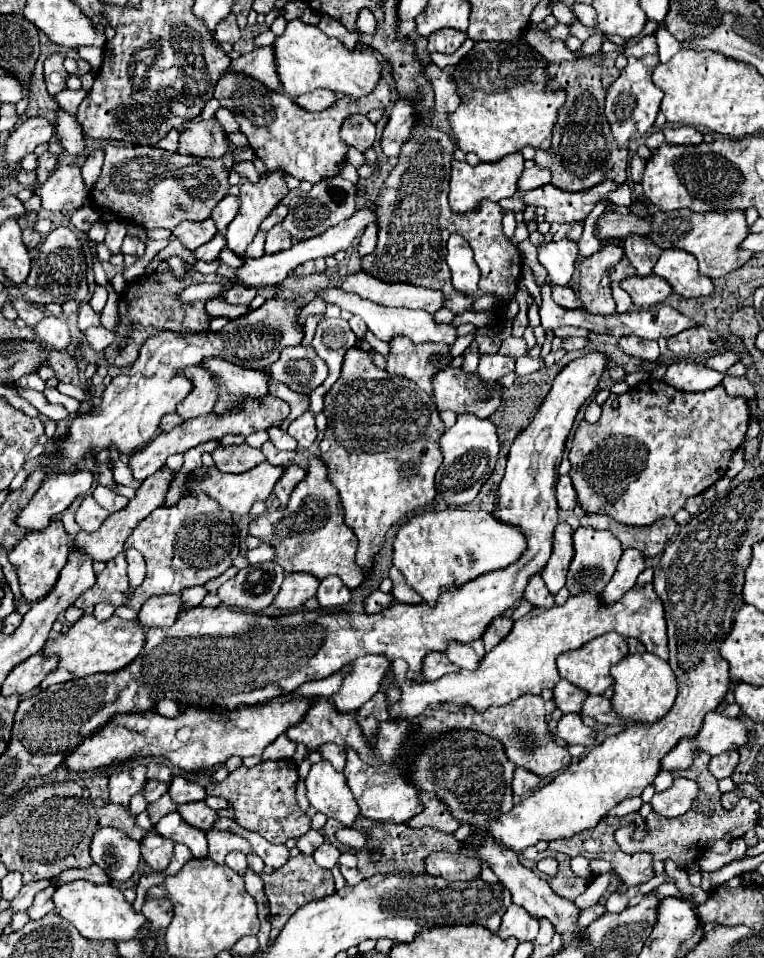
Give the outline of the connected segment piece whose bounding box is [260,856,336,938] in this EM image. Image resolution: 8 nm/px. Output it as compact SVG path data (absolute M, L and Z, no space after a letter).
M296 856L296 858L290 858L282 868L278 868L276 872L272 874L266 874L262 872L260 874L262 882L264 882L264 892L266 892L266 898L270 902L270 914L272 914L272 932L270 932L270 938L276 938L276 934L284 928L284 924L288 922L288 918L304 904L312 902L312 900L318 900L318 898L324 898L328 894L334 894L334 878L332 878L332 872L330 870L324 870L320 868L312 856Z

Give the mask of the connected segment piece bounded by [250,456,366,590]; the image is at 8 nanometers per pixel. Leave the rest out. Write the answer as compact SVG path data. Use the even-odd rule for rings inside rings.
M320 456L308 458L308 474L304 482L294 488L288 506L256 518L250 524L250 534L276 548L274 562L280 564L284 572L308 572L320 580L336 574L352 590L366 580L366 572L354 562L358 538L344 524L344 508L338 490L332 486L328 468Z

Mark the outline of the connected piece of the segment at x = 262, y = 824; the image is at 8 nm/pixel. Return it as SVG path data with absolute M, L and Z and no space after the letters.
M266 760L256 764L254 768L246 768L246 766L236 768L224 782L206 784L206 794L226 798L234 808L234 818L238 826L250 832L258 832L270 844L286 844L290 838L300 838L310 830L310 818L296 804L296 782L298 782L298 768L294 760Z

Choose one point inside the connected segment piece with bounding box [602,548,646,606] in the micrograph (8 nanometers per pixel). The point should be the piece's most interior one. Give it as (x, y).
(632, 562)

